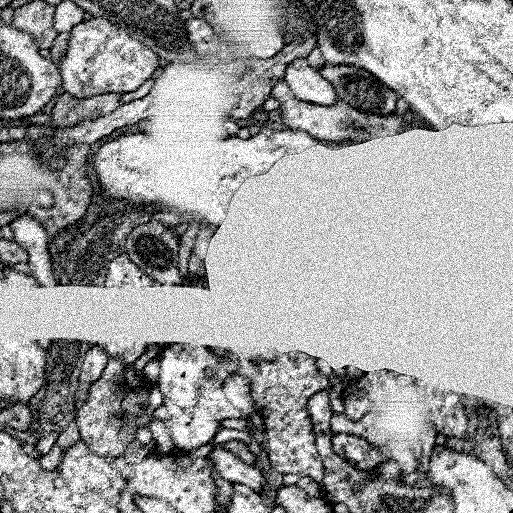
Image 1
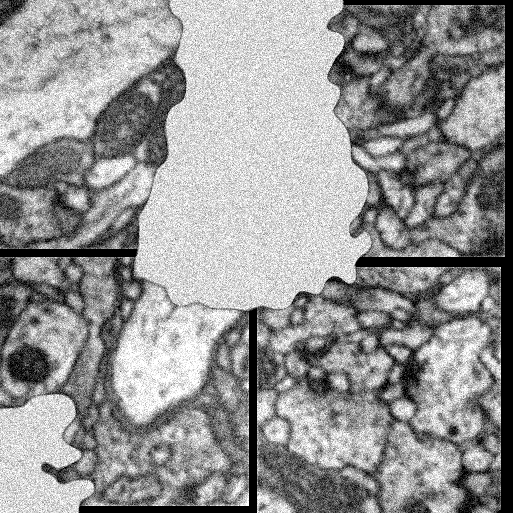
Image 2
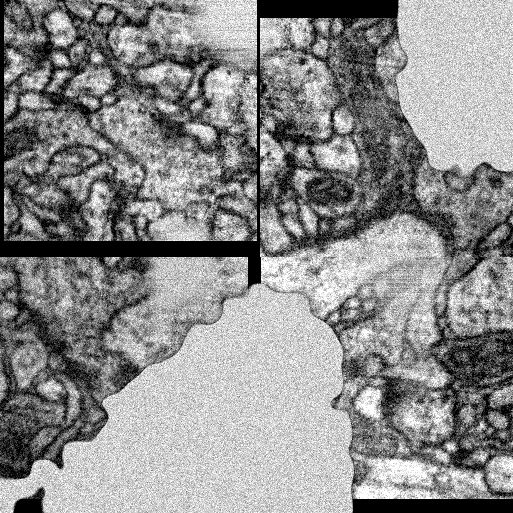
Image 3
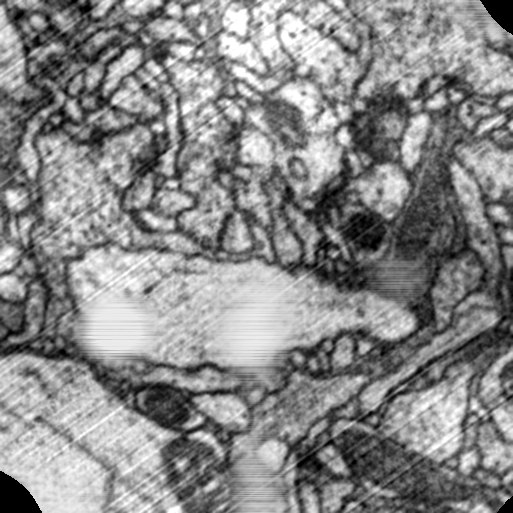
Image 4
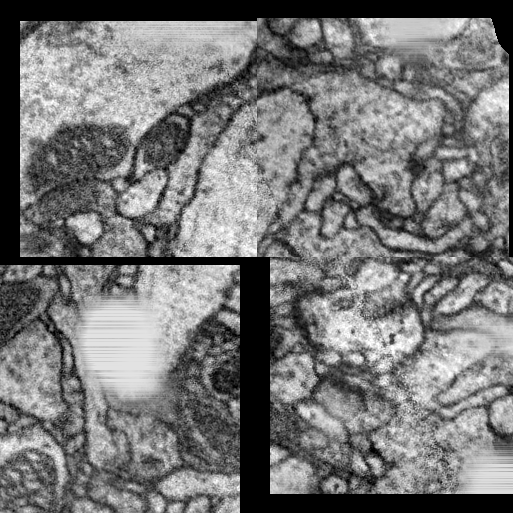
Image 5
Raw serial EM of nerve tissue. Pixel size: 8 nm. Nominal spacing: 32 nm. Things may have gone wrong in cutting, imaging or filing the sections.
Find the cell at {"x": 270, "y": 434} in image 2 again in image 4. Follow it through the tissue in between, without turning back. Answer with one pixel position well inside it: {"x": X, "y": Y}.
{"x": 418, "y": 125}

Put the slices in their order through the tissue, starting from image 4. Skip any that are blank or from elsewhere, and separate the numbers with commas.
4, 5, 1, 3, 2

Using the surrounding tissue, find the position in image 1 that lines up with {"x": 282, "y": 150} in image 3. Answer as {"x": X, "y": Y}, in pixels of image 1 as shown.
{"x": 162, "y": 369}

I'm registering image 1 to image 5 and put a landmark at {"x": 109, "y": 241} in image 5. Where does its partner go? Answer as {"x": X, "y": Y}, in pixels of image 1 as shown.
{"x": 256, "y": 66}

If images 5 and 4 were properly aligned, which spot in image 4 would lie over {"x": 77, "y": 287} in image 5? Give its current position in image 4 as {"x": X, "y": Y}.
{"x": 333, "y": 402}

